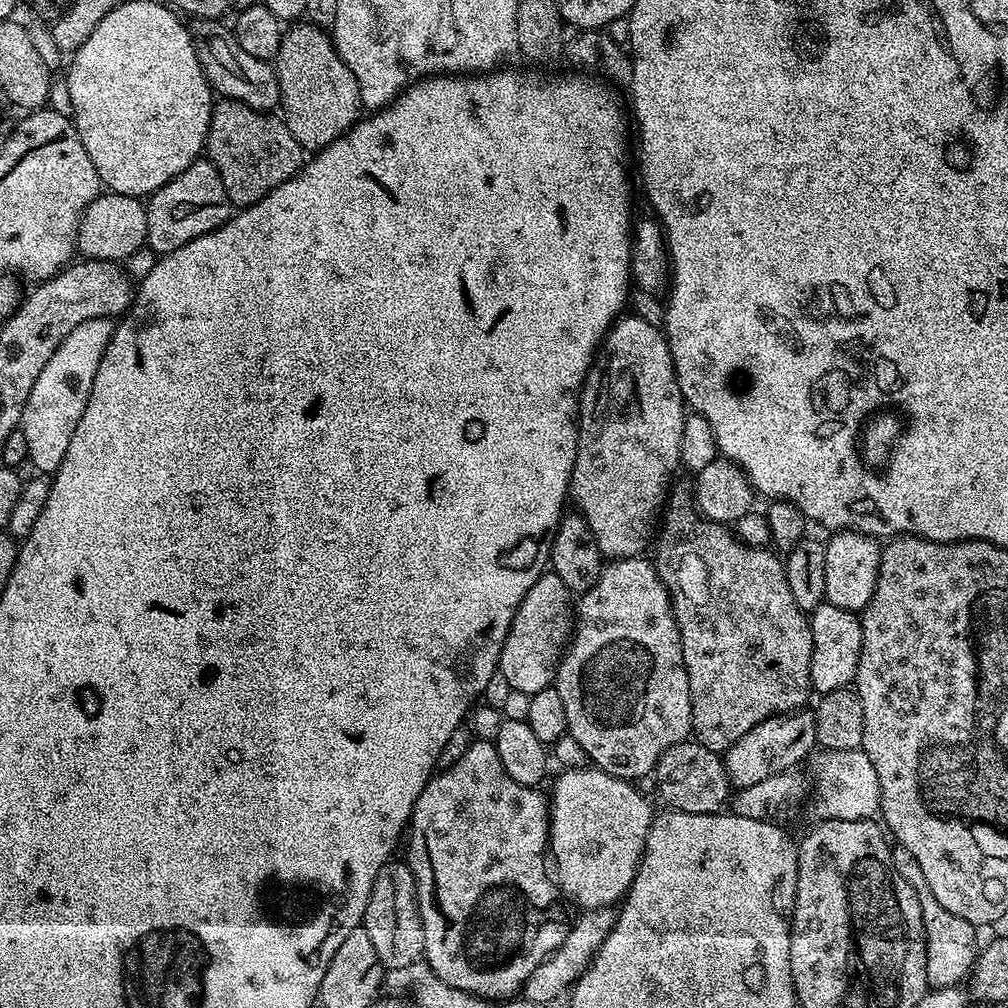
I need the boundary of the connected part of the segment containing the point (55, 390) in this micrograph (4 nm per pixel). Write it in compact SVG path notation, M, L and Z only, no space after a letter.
M94 318L74 326L74 330L66 334L62 346L54 350L54 358L50 358L42 374L38 374L38 382L34 382L34 390L30 390L30 402L26 402L22 421L22 431L28 439L30 464L36 467L33 469L37 473L54 474L62 466L62 458L66 458L66 450L70 447L70 437L78 427L78 418L82 418L88 405L90 390L94 386L94 374L98 374L98 362L102 362L102 354L112 340L113 327L113 321L108 318Z

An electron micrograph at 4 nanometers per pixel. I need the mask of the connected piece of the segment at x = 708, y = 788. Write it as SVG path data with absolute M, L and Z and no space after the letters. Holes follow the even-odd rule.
M689 738L670 746L654 769L654 781L669 809L690 814L719 813L729 803L730 785L723 759L706 746ZM722 807L722 808L720 808Z

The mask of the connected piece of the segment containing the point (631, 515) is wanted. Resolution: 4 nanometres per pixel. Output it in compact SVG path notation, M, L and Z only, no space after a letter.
M635 314L621 315L609 328L604 343L598 349L598 356L580 393L580 437L576 440L576 465L572 471L570 492L573 497L576 495L579 515L586 518L601 557L625 560L640 556L643 548L653 543L658 517L669 495L668 483L676 468L681 467L686 405L678 386L668 337L645 319Z

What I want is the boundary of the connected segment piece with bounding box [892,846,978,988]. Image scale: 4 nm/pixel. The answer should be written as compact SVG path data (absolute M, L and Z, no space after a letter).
M899 846L892 848L892 865L902 878L914 890L918 898L918 906L922 906L922 926L924 927L924 941L926 942L926 978L932 988L955 988L961 983L960 979L967 977L972 971L978 955L976 944L977 925L966 922L966 918L958 918L958 914L950 914L946 906L938 903L938 898L930 891L930 885L922 875L918 861L910 850Z

